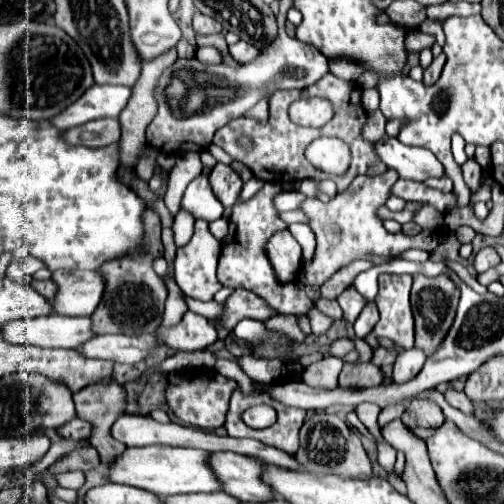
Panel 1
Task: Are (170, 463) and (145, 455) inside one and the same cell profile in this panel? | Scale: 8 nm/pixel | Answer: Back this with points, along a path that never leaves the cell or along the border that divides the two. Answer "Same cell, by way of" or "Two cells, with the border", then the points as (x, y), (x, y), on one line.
Same cell, by way of (155, 467)

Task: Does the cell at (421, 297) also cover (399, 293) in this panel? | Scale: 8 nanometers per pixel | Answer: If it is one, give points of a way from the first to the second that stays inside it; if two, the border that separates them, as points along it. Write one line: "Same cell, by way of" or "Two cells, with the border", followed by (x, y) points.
Two cells, with the border (413, 276), (410, 302), (412, 305), (413, 319), (415, 320), (414, 347)

